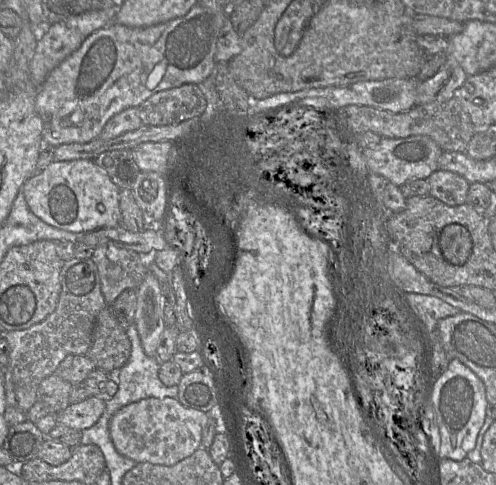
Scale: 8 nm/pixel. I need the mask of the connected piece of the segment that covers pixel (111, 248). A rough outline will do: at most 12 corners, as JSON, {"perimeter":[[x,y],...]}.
{"perimeter":[[113,244],[95,248],[107,305],[140,286],[149,257]]}

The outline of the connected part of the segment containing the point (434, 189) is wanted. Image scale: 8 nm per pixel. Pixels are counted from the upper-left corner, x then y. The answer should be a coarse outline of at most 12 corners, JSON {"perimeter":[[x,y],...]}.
{"perimeter":[[437,169],[429,195],[448,206],[466,203],[468,181]]}

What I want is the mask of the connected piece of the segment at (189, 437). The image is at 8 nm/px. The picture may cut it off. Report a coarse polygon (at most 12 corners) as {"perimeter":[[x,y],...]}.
{"perimeter":[[178,399],[120,408],[119,454],[172,466],[201,447],[206,412]]}

